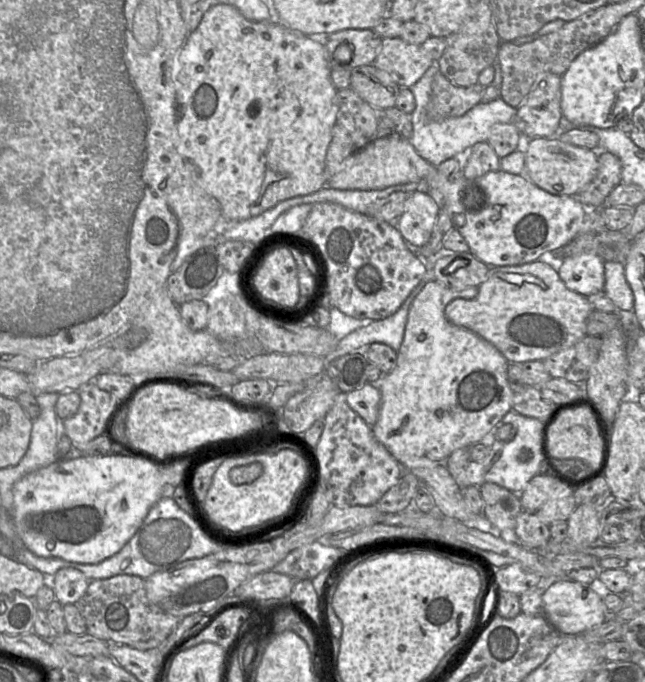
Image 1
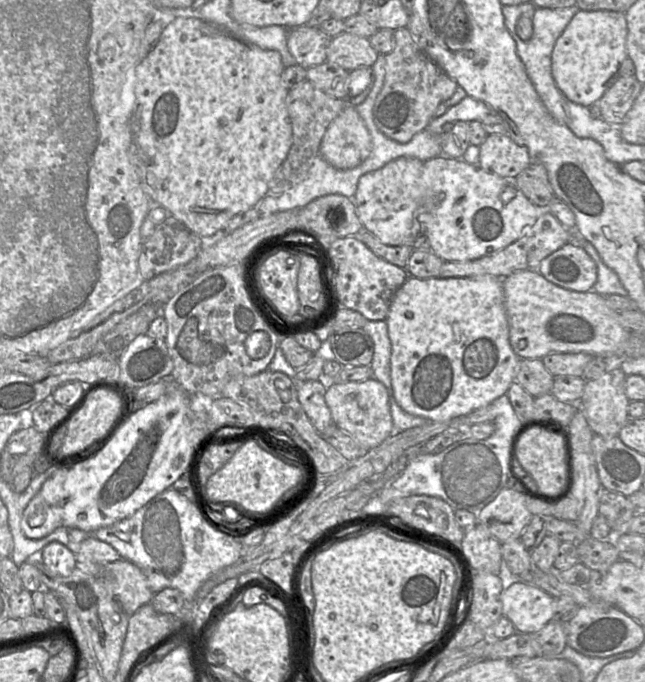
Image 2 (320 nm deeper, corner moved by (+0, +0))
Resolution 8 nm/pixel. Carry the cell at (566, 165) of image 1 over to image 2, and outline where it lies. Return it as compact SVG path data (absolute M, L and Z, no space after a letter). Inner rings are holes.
M490 133L479 147L479 166L506 179L514 179L532 163L528 149L509 135Z

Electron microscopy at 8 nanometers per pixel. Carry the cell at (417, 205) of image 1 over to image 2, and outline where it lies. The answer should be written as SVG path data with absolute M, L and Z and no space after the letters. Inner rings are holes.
M401 156L359 178L357 190L353 197L357 216L363 228L374 234L386 245L413 245L420 233L419 215L423 213L424 207L430 209L435 202L435 193L423 186L422 167L423 161L414 157Z

